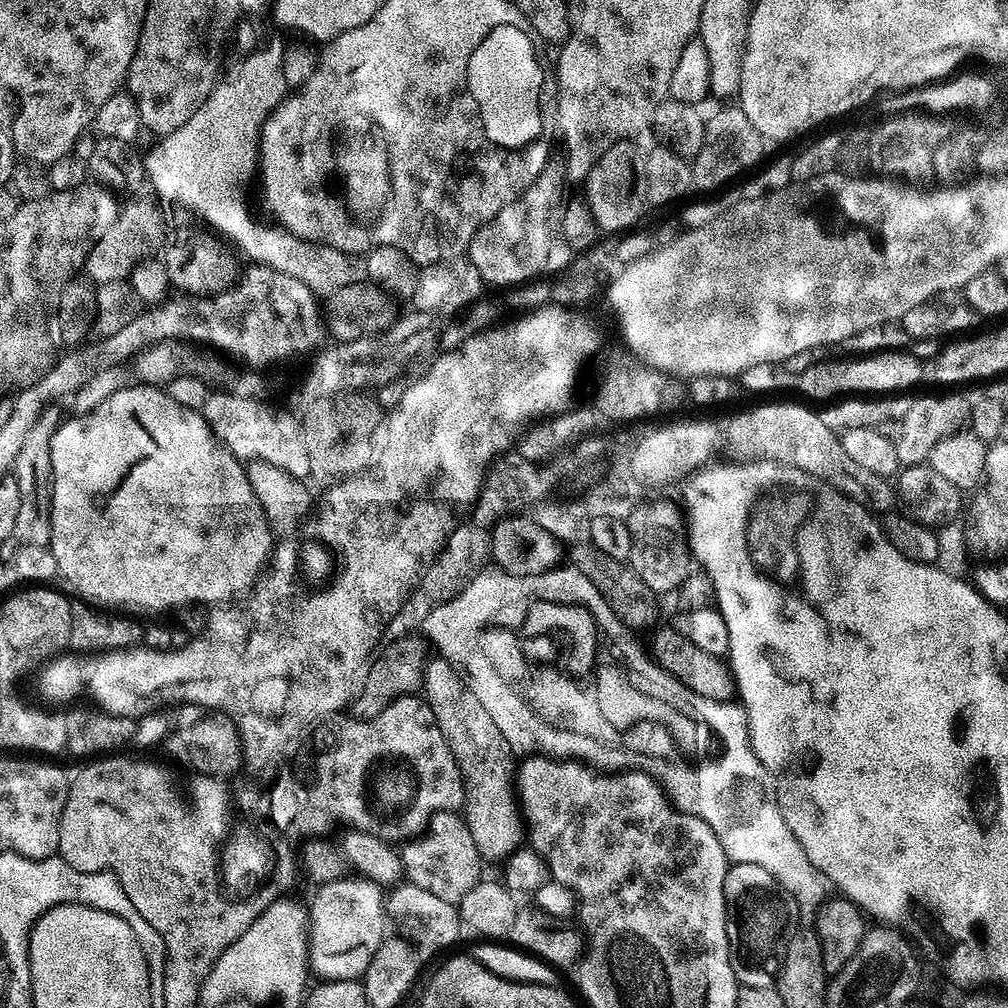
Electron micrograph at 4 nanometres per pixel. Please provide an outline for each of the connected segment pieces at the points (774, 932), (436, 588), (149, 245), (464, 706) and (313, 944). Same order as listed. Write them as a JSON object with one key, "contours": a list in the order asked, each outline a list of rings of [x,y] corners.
{"contours":[[[[732,864],[729,867],[728,873],[726,874],[726,882],[724,883],[724,913],[726,914],[726,938],[728,939],[728,949],[730,950],[730,966],[736,975],[737,985],[773,986],[782,967],[788,941],[794,932],[794,927],[792,928],[792,908],[794,909],[794,901],[791,895],[776,881],[774,874],[768,873],[767,870],[762,870],[762,866],[758,866],[757,864]]],[[[471,522],[464,523],[457,527],[451,538],[444,541],[444,547],[440,549],[436,563],[428,569],[426,575],[404,601],[396,619],[387,624],[382,633],[385,641],[391,642],[413,635],[414,630],[423,625],[424,616],[429,610],[441,604],[443,600],[457,596],[468,585],[469,580],[485,567],[484,559],[489,559],[492,547],[489,529],[478,528]]],[[[136,200],[133,204],[126,204],[114,226],[110,226],[110,230],[106,230],[106,234],[102,234],[102,238],[98,238],[98,242],[88,251],[83,271],[93,285],[128,280],[138,262],[155,257],[163,249],[166,243],[164,216],[160,213],[161,205],[152,200]]],[[[443,658],[435,659],[429,664],[427,661],[422,668],[422,699],[430,706],[434,722],[438,730],[442,730],[442,738],[446,738],[446,746],[450,746],[450,754],[454,754],[460,777],[464,780],[462,819],[470,830],[470,838],[474,838],[480,859],[500,862],[522,844],[522,832],[510,799],[514,755],[501,731],[494,726],[494,718],[490,718],[486,706],[482,706],[482,702],[478,702],[478,698],[474,698],[472,691],[464,685],[455,665]]],[[[345,878],[329,884],[321,884],[315,889],[316,897],[310,903],[310,923],[308,925],[308,962],[313,973],[324,980],[360,980],[370,958],[386,938],[386,896],[381,885],[363,878]]]]}

